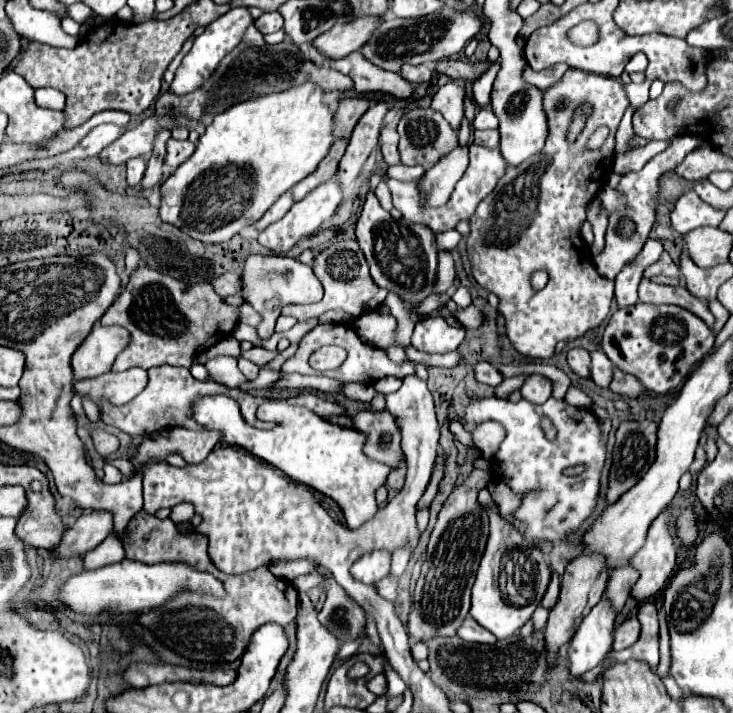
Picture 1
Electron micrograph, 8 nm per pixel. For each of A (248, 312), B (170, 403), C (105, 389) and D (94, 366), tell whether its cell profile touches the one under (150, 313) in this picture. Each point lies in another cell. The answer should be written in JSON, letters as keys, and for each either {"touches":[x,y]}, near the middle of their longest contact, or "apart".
{"A":{"touches":[236,315]},"B":{"touches":[169,365]},"C":{"touches":[129,367]},"D":{"touches":[121,327]}}

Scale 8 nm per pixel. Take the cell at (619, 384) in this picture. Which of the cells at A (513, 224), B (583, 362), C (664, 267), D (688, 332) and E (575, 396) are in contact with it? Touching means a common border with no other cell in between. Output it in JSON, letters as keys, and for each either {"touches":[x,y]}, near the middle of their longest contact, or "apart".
{"A":"apart","B":"apart","C":"apart","D":{"touches":[634,376]},"E":"apart"}

